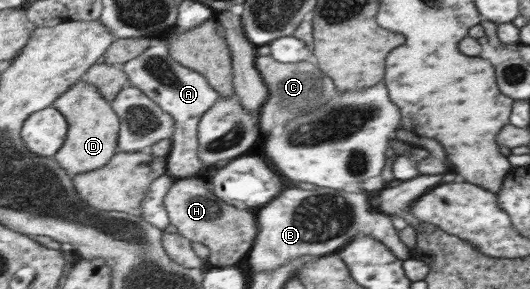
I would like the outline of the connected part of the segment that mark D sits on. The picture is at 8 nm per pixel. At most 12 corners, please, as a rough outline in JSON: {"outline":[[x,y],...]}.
{"outline":[[81,80],[55,106],[70,123],[56,156],[71,176],[121,151],[122,119]]}

